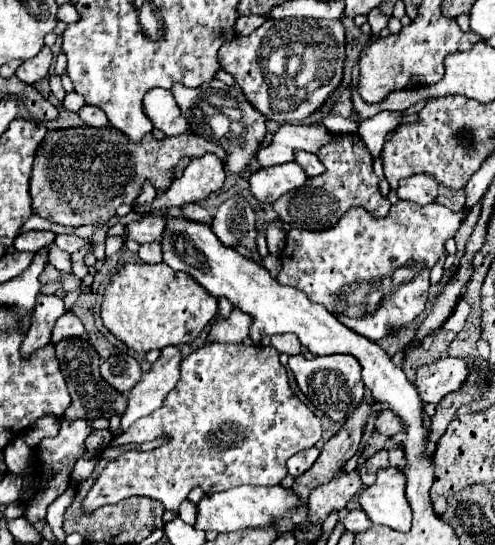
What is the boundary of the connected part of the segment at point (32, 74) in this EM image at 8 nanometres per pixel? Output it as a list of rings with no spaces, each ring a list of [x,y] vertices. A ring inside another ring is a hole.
[[[44,46],[38,56],[30,58],[28,62],[22,62],[22,64],[18,66],[16,76],[18,76],[22,82],[26,82],[26,84],[34,84],[34,82],[46,78],[50,64],[52,64],[52,52],[50,52],[48,46]]]

